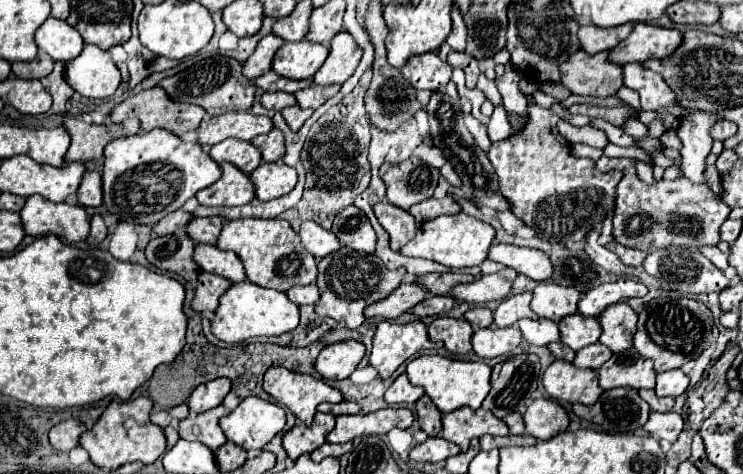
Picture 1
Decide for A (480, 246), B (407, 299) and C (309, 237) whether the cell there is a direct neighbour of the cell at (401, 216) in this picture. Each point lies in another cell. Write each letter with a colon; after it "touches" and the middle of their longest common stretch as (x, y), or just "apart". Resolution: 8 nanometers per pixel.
A: touches (411, 238)
B: apart
C: apart

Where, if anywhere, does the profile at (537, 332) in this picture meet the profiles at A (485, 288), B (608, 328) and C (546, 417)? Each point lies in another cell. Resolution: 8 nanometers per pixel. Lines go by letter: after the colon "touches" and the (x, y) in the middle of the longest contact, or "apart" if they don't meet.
A: apart
B: apart
C: apart

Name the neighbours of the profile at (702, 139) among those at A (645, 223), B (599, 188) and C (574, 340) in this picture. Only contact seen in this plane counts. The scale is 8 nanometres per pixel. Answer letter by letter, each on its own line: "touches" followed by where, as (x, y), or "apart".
A: touches (693, 180)
B: apart
C: apart

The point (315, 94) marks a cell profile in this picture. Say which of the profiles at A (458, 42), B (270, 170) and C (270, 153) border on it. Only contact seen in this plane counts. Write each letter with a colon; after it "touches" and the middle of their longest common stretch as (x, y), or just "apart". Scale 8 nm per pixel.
A: apart
B: apart
C: apart

